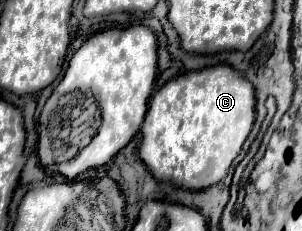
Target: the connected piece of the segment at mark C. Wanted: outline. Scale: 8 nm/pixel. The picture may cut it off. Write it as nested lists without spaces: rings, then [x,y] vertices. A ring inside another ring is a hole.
[[[216,64],[168,80],[150,100],[138,156],[156,180],[204,190],[218,184],[240,154],[256,120],[254,86],[232,66]]]

